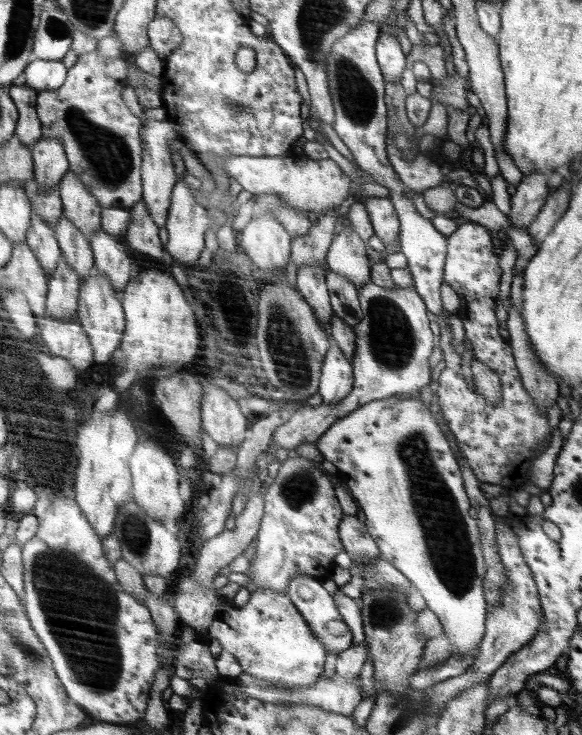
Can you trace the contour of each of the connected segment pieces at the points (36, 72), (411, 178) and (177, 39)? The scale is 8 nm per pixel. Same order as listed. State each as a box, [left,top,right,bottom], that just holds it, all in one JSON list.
[[23,57,70,92],[386,139,443,192],[150,16,185,62]]

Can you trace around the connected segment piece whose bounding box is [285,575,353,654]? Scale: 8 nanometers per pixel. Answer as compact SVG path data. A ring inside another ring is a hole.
M294 575L294 580L290 581L285 593L308 620L313 633L325 643L328 652L334 651L338 654L352 646L353 632L350 629L344 630L342 634L332 634L327 629L328 622L342 622L344 619L338 610L336 600L322 587L320 581L306 575Z

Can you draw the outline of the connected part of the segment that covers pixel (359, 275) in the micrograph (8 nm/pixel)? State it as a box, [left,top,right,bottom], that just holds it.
[326,226,371,289]

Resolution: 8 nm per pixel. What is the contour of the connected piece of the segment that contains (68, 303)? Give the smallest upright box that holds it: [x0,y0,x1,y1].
[47,256,83,317]

